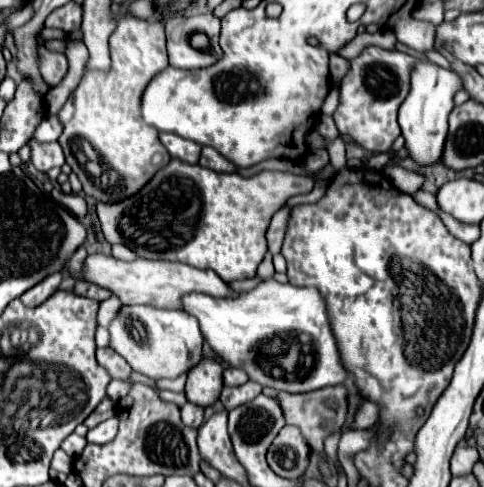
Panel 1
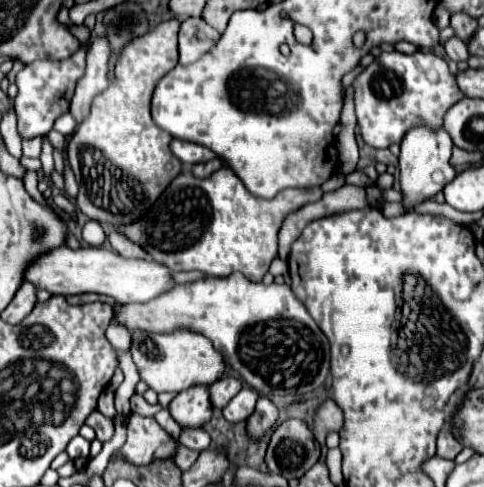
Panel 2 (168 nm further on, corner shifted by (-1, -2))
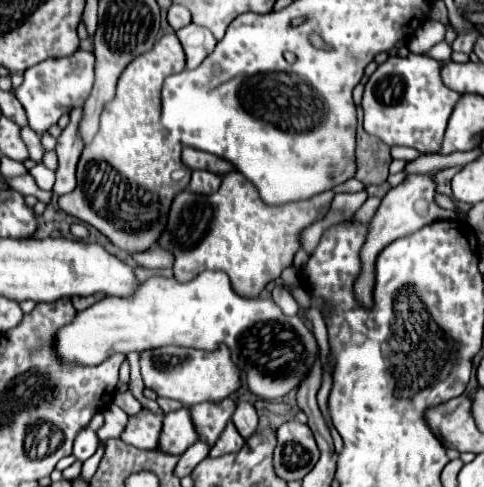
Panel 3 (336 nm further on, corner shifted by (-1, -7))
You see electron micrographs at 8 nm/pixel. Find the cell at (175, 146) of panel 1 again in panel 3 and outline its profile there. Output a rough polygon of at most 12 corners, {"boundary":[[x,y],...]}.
{"boundary":[[182,150],[182,162],[190,170],[208,170],[218,176],[236,170],[214,154]]}

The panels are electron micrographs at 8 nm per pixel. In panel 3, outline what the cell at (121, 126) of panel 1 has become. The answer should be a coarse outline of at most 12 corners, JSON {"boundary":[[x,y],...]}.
{"boundary":[[176,34],[122,72],[60,208],[158,244],[192,170],[160,120]]}

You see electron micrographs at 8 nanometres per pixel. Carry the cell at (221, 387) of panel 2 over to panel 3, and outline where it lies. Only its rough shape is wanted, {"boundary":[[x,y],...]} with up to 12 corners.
{"boundary":[[236,402],[190,406],[192,424],[206,444],[214,442],[232,418]]}

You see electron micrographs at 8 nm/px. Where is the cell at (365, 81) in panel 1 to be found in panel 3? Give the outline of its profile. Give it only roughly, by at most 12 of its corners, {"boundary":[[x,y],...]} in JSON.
{"boundary":[[390,56],[366,82],[364,130],[436,154],[458,98],[436,60]]}

